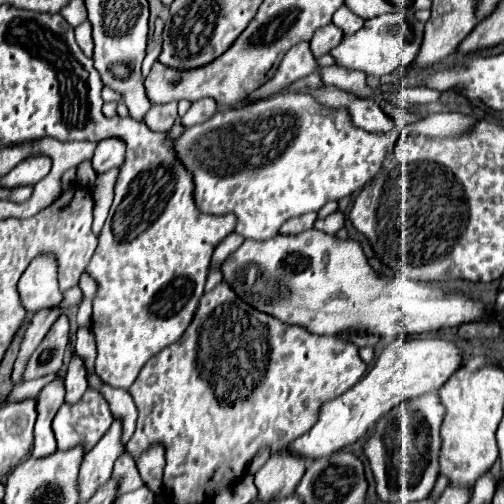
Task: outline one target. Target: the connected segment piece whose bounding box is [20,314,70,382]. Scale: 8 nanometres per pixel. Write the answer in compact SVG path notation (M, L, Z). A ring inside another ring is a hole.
M62 314L56 324L48 330L46 338L40 342L40 346L36 348L36 352L28 358L24 376L20 382L32 380L32 378L40 378L46 376L50 372L58 372L62 366L62 358L64 358L64 350L68 344L68 318Z

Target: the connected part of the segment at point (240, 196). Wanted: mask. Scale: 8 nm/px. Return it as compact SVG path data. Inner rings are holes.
M280 92L274 94L270 98L246 104L242 108L236 110L218 110L210 120L190 126L182 132L180 138L174 140L176 144L176 156L180 156L180 160L184 160L184 168L188 168L188 172L192 172L194 178L194 202L198 208L202 208L204 214L236 214L238 224L236 224L236 234L250 238L250 240L268 240L272 236L278 234L280 226L294 216L302 216L306 212L318 212L326 202L330 200L342 200L346 196L350 196L356 190L362 190L364 184L380 170L384 156L390 152L390 148L394 146L398 138L398 130L392 130L388 134L370 134L370 132L362 132L360 128L356 128L346 112L346 108L324 108L320 102L316 102L310 94L292 94L292 92Z

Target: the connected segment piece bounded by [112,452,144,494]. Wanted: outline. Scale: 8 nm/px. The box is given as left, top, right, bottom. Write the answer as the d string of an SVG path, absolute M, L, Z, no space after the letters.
M124 452L116 460L112 476L120 482L120 494L126 494L126 492L132 492L132 490L138 490L138 488L144 486L144 482L140 480L138 470L134 466L134 458L128 452Z

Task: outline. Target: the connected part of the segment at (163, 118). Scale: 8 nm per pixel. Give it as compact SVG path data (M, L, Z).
M168 102L168 104L152 104L152 108L146 112L144 122L148 128L152 128L154 132L166 132L172 128L174 120L176 120L176 106L178 102Z

